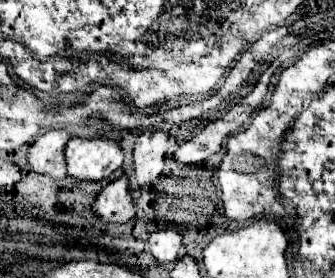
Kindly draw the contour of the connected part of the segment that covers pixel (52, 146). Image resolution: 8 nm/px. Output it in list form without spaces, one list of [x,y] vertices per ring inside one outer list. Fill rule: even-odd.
[[[48,130],[30,148],[30,164],[32,170],[38,174],[48,174],[52,178],[64,178],[66,176],[66,156],[64,148],[68,140],[72,138],[66,130]]]

